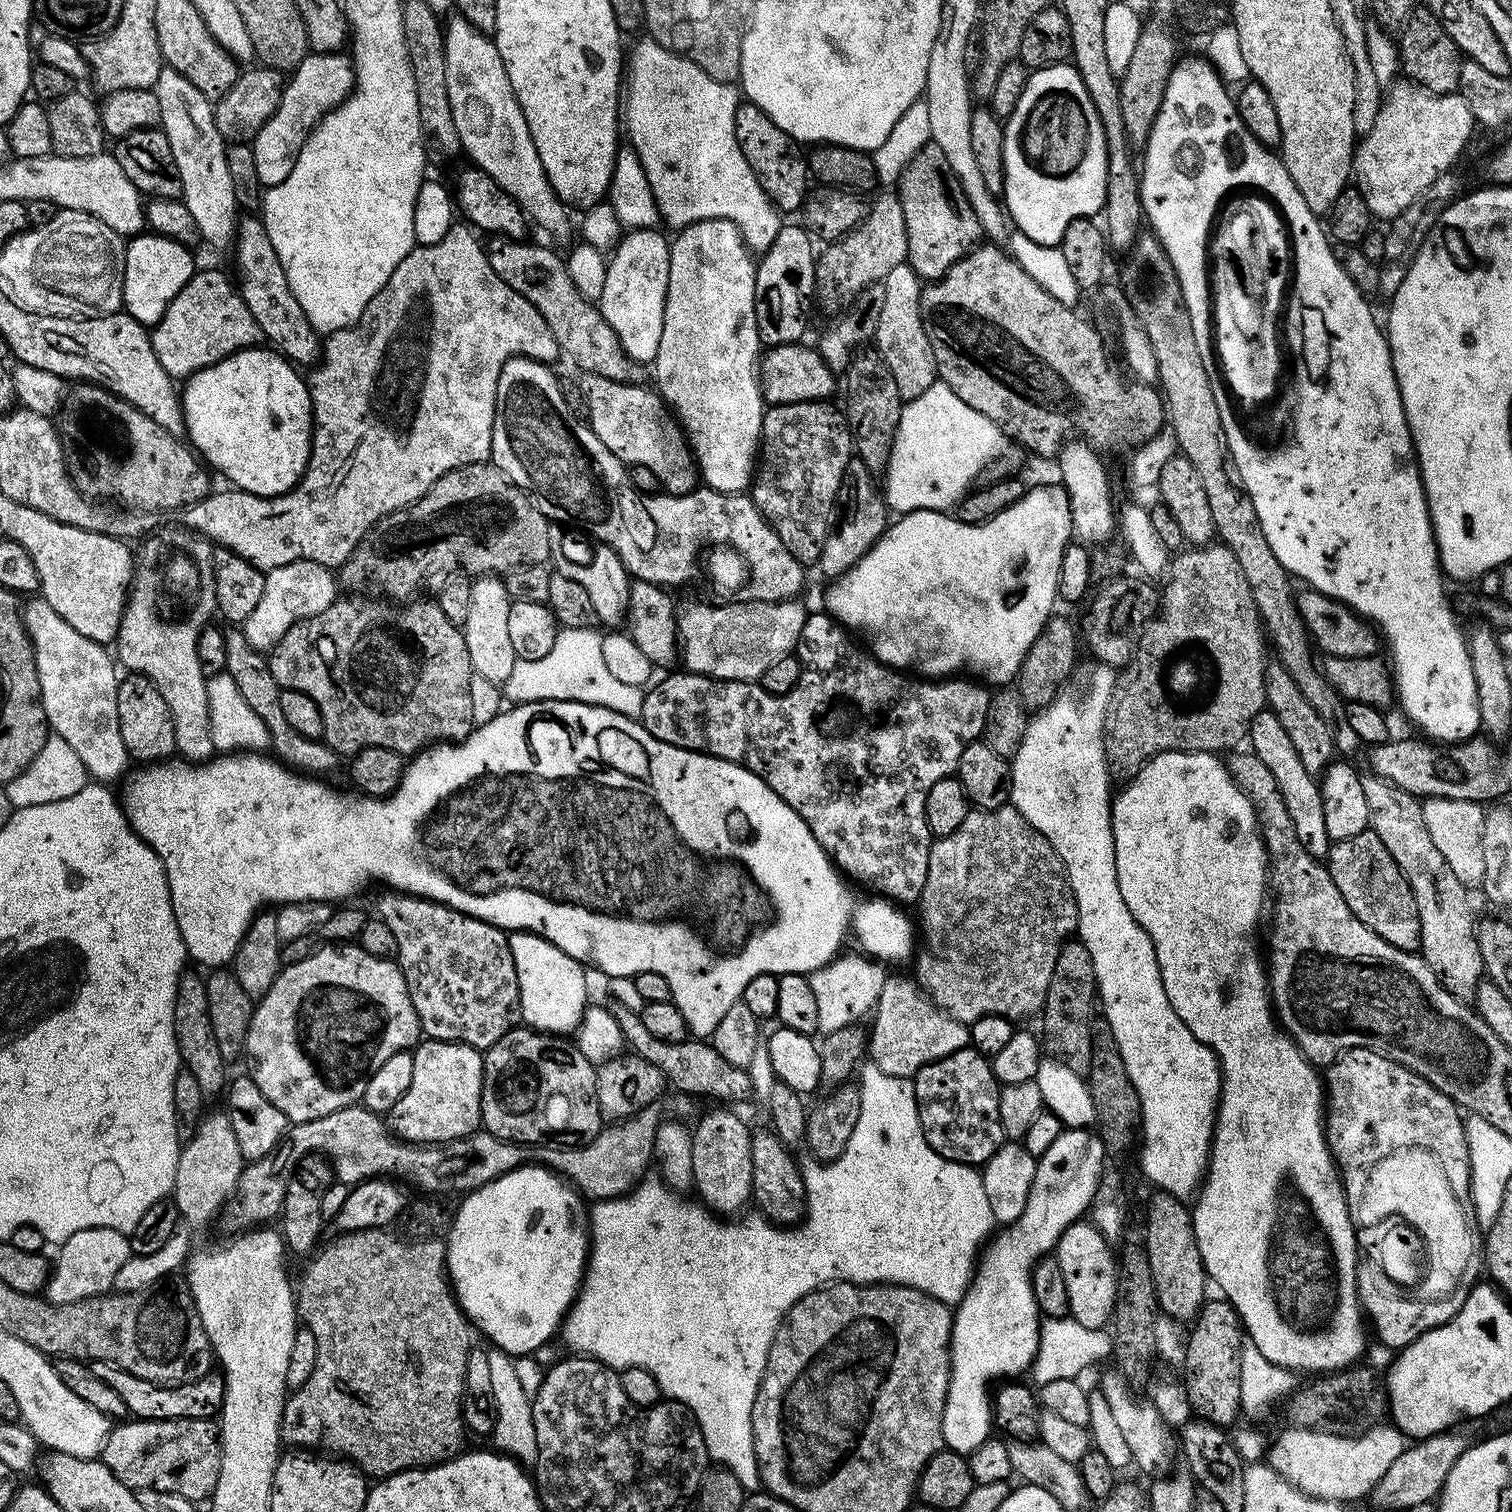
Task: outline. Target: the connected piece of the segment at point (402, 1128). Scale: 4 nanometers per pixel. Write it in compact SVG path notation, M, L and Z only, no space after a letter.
M424 1038L415 1045L414 1078L390 1113L390 1128L401 1141L444 1144L469 1137L481 1127L480 1099L484 1085L484 1058L479 1048L454 1040Z

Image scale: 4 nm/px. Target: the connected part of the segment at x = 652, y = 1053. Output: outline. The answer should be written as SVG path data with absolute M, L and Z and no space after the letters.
M617 1007L614 1012L616 1021L624 1035L627 1047L635 1055L650 1062L664 1075L665 1081L692 1096L725 1096L728 1100L736 1100L752 1092L751 1078L747 1071L722 1058L718 1050L714 1050L711 1043L700 1038L689 1038L681 1044L674 1042L662 1042L662 1038L654 1038L650 1030L646 1030L646 1022L642 1022L640 1013L632 1012L624 1007Z

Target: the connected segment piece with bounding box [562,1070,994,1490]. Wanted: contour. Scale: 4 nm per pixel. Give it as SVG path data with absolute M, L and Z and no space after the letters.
M871 1070L864 1072L858 1081L860 1089L860 1113L858 1122L850 1134L848 1144L838 1159L831 1161L824 1172L828 1184L805 1183L806 1215L799 1226L785 1230L768 1219L767 1216L753 1214L737 1224L723 1224L707 1207L699 1203L687 1204L675 1191L665 1186L659 1179L641 1183L635 1190L616 1199L597 1200L590 1208L590 1247L588 1249L588 1267L584 1269L584 1278L580 1291L576 1293L562 1325L562 1337L576 1354L591 1356L601 1360L610 1368L623 1370L641 1368L650 1370L657 1379L661 1393L667 1399L685 1404L696 1415L709 1457L719 1467L730 1470L734 1478L745 1490L761 1487L760 1471L754 1454L754 1434L752 1433L752 1411L758 1386L764 1377L768 1351L774 1342L774 1334L780 1328L780 1321L797 1302L808 1292L825 1284L843 1282L846 1284L904 1284L908 1288L917 1288L942 1303L955 1306L966 1294L975 1273L978 1253L985 1247L986 1241L993 1235L994 1221L990 1210L990 1198L986 1198L984 1177L971 1164L960 1164L940 1156L928 1144L923 1136L919 1122L919 1110L916 1108L913 1081L902 1076L888 1076L885 1072Z

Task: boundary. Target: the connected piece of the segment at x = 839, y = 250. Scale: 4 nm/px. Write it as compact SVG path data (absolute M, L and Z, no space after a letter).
M877 195L876 201L871 201L867 216L864 217L856 228L853 228L848 235L840 240L833 240L827 245L823 253L819 253L816 261L816 288L818 296L824 300L845 300L851 301L863 288L871 284L884 281L886 274L894 270L894 266L905 263L908 259L908 247L906 246L906 218L902 214L902 202L899 195L892 196Z

